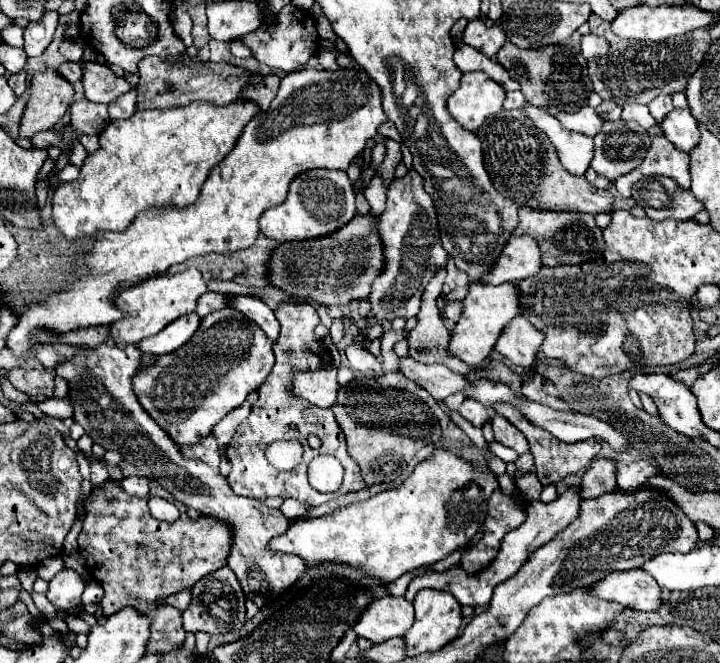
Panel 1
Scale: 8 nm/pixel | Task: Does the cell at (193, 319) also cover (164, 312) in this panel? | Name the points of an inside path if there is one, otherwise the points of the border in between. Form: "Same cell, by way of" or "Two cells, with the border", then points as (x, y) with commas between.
Two cells, with the border (138, 345), (141, 340), (159, 334), (163, 328), (171, 325), (171, 322), (178, 320), (181, 316), (195, 313)

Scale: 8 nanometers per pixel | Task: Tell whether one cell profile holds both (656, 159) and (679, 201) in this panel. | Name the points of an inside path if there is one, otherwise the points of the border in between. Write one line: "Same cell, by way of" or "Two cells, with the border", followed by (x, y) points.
Two cells, with the border (631, 199), (633, 184), (642, 180), (645, 176), (666, 176), (672, 178), (674, 183), (683, 188), (684, 191), (690, 190)

